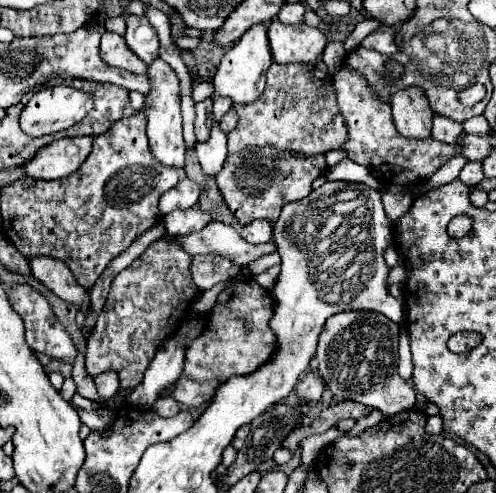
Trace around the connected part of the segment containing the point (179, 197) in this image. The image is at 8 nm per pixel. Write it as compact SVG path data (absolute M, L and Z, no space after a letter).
M184 178L172 190L162 194L162 198L160 198L160 212L168 214L168 212L172 212L176 208L180 208L180 210L192 208L198 202L198 196L200 196L198 184L194 180L190 180L190 178Z

